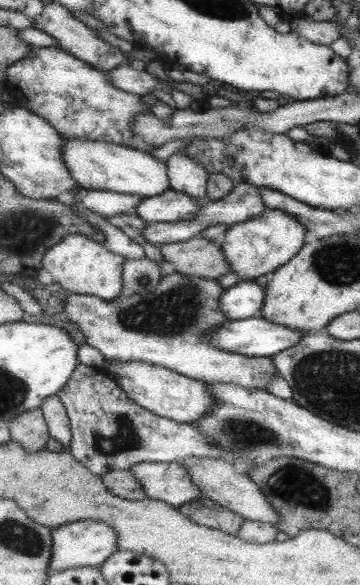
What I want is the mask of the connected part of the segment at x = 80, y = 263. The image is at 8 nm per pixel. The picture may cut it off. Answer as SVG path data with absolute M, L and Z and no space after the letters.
M69 234L45 252L42 268L51 275L55 287L61 287L73 294L95 295L108 301L121 292L123 258L86 235Z

